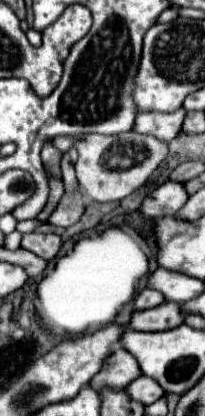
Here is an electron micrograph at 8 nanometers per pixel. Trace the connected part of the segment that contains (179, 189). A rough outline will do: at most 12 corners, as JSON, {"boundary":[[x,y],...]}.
{"boundary":[[165,182],[143,200],[151,218],[173,216],[185,202],[183,184]]}

